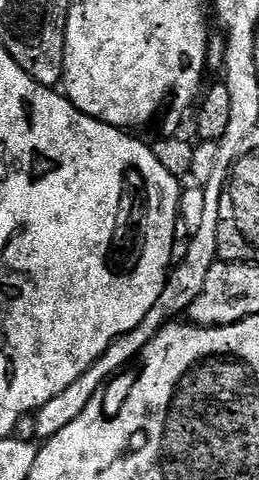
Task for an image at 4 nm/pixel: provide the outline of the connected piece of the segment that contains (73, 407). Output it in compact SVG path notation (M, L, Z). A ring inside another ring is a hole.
M216 175L209 178L209 182L203 188L205 211L202 213L201 226L198 227L196 233L190 235L189 254L186 255L185 260L170 269L165 286L161 290L161 298L157 298L157 302L153 302L153 310L149 310L149 314L145 314L145 318L141 318L139 325L133 330L129 330L129 334L117 337L109 346L109 350L105 350L105 354L101 354L101 358L97 362L93 362L93 366L89 366L89 370L85 370L85 374L81 374L81 378L77 378L77 382L73 382L67 389L61 390L61 394L57 394L57 398L49 398L49 402L45 402L45 406L41 406L33 413L35 432L40 436L40 441L46 442L49 438L53 438L53 434L65 430L65 426L69 426L69 422L75 421L80 416L81 410L85 410L85 406L89 406L89 402L96 400L101 389L112 376L120 375L126 369L123 367L130 360L138 361L149 346L151 339L165 325L182 317L179 315L182 312L184 315L191 309L193 302L197 302L197 294L201 294L201 286L205 286L205 277L209 275L211 267L220 259L219 203L225 200L225 188L224 185L223 188L219 185L220 182L220 177Z

